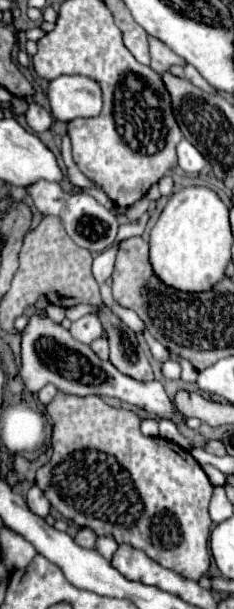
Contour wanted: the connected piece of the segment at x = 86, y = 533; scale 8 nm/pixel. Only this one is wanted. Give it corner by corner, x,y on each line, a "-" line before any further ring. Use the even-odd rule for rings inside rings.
82,527
78,533
78,545
92,549
94,543
96,543
96,533
90,527

